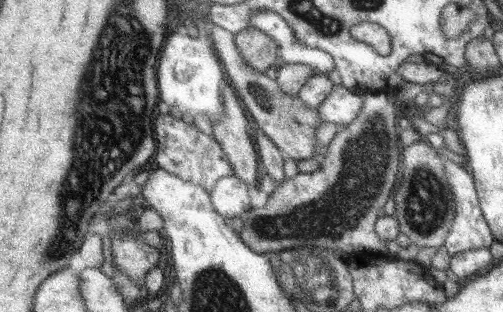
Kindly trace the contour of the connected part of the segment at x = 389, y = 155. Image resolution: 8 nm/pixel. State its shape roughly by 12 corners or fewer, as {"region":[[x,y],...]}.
{"region":[[367,92],[318,170],[284,179],[239,234],[391,257],[374,232],[400,148],[394,96]]}

